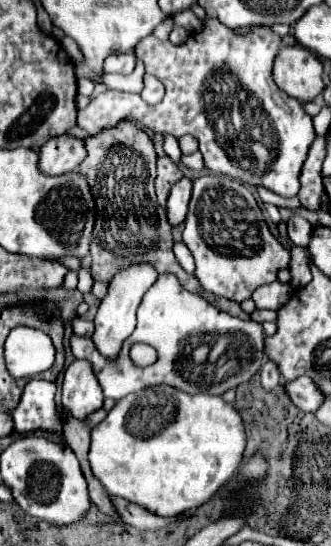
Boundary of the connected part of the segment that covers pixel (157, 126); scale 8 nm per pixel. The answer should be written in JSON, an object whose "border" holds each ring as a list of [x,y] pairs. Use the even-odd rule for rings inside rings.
{"border":[[[209,17],[203,19],[203,29],[191,33],[189,39],[181,45],[161,43],[159,39],[145,37],[137,47],[135,55],[145,63],[145,71],[161,79],[165,85],[165,99],[159,105],[147,105],[135,93],[123,93],[115,89],[107,89],[105,93],[91,99],[91,103],[79,111],[77,125],[89,131],[91,135],[101,129],[115,125],[119,121],[137,121],[145,129],[153,129],[155,133],[171,133],[175,137],[193,135],[199,141],[199,151],[205,159],[205,167],[211,173],[225,173],[237,177],[249,185],[265,185],[265,189],[281,195],[295,197],[299,193],[299,175],[303,161],[307,159],[309,145],[315,139],[313,119],[305,113],[303,105],[297,99],[291,99],[283,93],[273,81],[273,61],[279,53],[281,35],[271,31],[267,25],[255,25],[249,33],[237,35],[235,29],[225,27],[219,19]]]}

